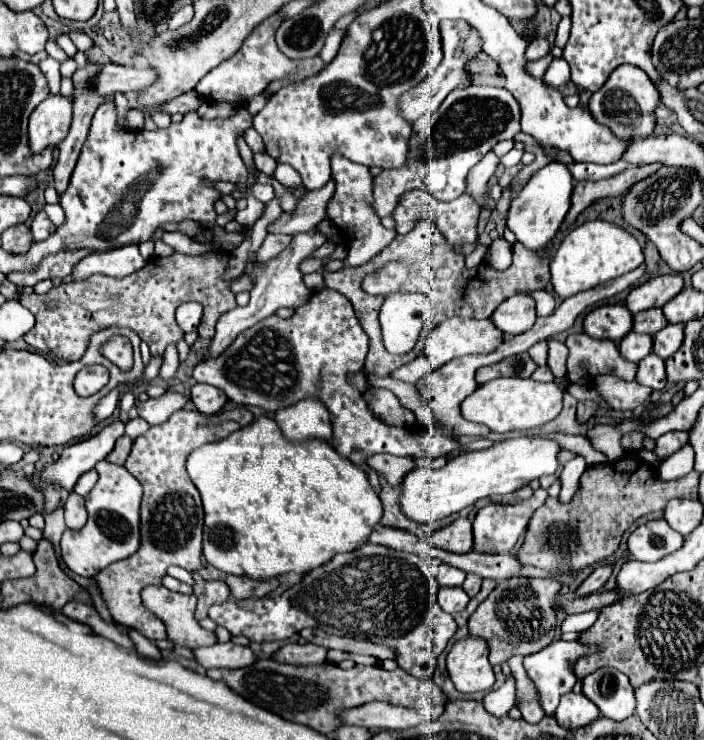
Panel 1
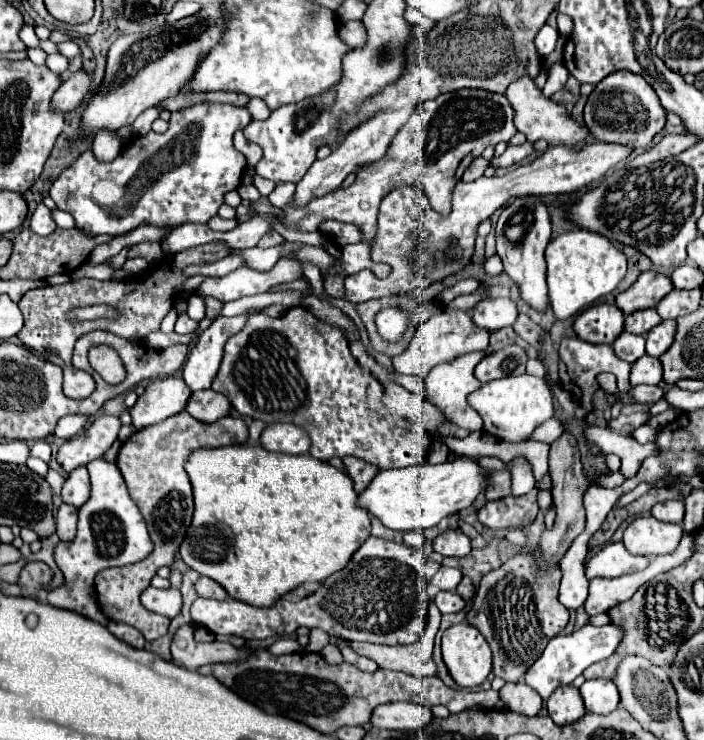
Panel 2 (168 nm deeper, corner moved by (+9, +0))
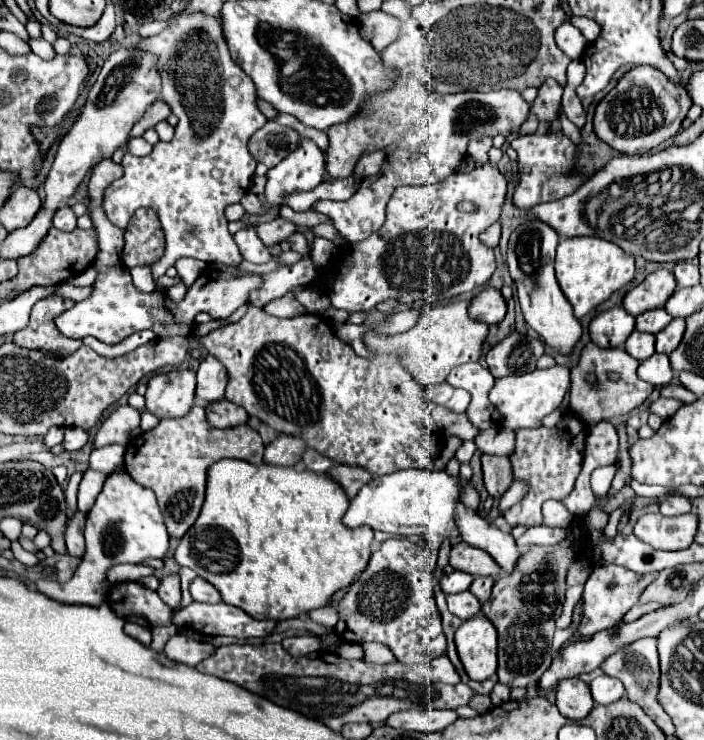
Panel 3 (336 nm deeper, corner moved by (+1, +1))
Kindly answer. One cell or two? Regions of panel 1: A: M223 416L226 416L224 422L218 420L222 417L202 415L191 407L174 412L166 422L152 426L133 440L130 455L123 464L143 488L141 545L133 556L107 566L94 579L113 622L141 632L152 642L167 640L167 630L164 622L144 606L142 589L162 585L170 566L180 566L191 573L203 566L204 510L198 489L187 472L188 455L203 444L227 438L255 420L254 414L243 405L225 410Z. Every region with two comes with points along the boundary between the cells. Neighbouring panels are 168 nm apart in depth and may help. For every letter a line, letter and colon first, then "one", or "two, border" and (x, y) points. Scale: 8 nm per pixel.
A: one

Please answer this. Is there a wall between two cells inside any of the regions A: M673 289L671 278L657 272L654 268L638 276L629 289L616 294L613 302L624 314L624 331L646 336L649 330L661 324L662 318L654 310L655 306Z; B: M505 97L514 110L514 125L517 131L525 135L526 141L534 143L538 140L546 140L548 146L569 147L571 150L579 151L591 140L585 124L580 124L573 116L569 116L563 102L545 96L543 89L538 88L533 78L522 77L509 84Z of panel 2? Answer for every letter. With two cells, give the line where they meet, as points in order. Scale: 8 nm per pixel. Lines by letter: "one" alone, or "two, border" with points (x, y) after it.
A: two, border (653, 309), (651, 307), (638, 309), (624, 315)
B: one

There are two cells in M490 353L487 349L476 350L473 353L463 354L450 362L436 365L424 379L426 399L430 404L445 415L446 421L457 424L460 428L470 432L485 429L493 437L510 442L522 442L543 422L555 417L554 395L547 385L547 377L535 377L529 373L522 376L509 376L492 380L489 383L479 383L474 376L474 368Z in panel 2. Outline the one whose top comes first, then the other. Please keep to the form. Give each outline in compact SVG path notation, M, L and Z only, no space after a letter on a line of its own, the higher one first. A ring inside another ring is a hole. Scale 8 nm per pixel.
M487 349L476 350L473 353L463 354L461 357L450 362L443 362L436 365L424 379L426 388L426 399L430 404L440 410L445 415L446 421L457 424L460 428L470 430L470 432L483 429L483 420L476 410L473 410L467 403L467 398L474 390L478 390L482 383L474 376L474 368L490 353Z
M525 373L522 376L509 376L482 383L467 398L467 403L481 416L483 429L488 434L510 442L526 441L538 426L555 417L555 399L546 379L547 377Z

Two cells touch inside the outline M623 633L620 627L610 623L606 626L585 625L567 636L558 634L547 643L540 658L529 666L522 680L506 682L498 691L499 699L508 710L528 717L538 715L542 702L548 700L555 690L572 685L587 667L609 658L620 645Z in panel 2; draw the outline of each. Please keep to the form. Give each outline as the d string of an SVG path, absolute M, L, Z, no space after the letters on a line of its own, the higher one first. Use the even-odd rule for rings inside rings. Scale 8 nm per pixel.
M610 623L606 626L585 625L567 636L558 634L547 643L540 658L529 666L522 679L541 696L542 701L546 701L555 690L572 685L587 667L609 658L620 645L623 633L620 627Z
M524 680L506 682L498 691L499 699L503 701L508 710L518 714L533 717L539 714L542 708L542 698Z

